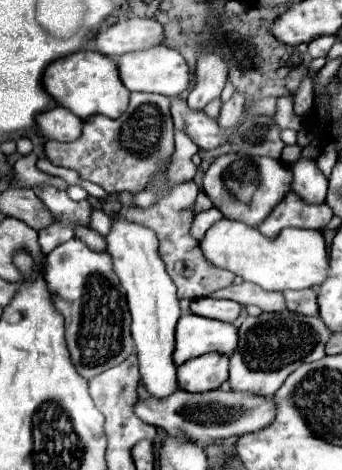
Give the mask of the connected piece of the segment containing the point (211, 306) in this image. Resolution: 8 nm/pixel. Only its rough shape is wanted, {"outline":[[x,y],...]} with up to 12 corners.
{"outline":[[196,298],[190,310],[198,316],[234,322],[238,302]]}

